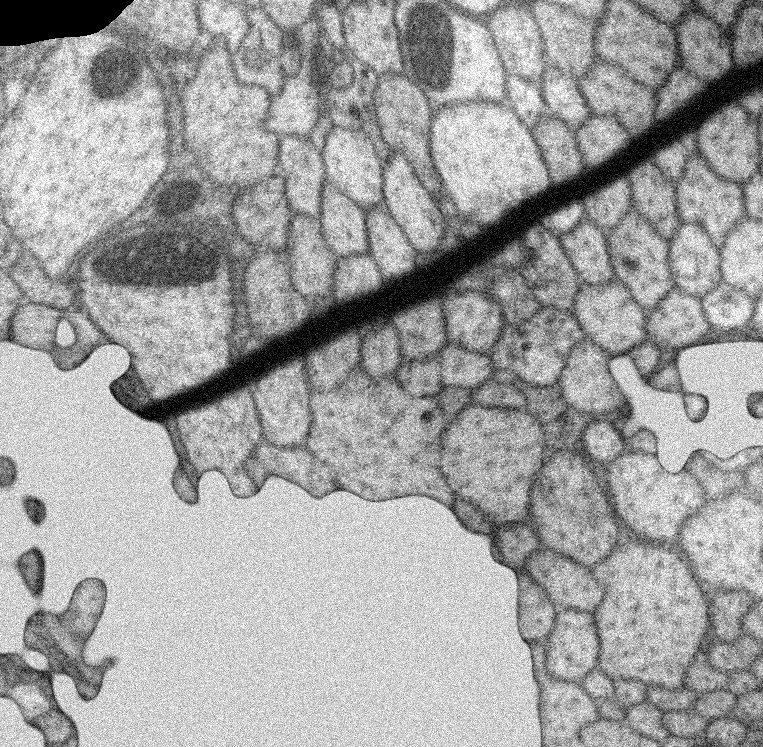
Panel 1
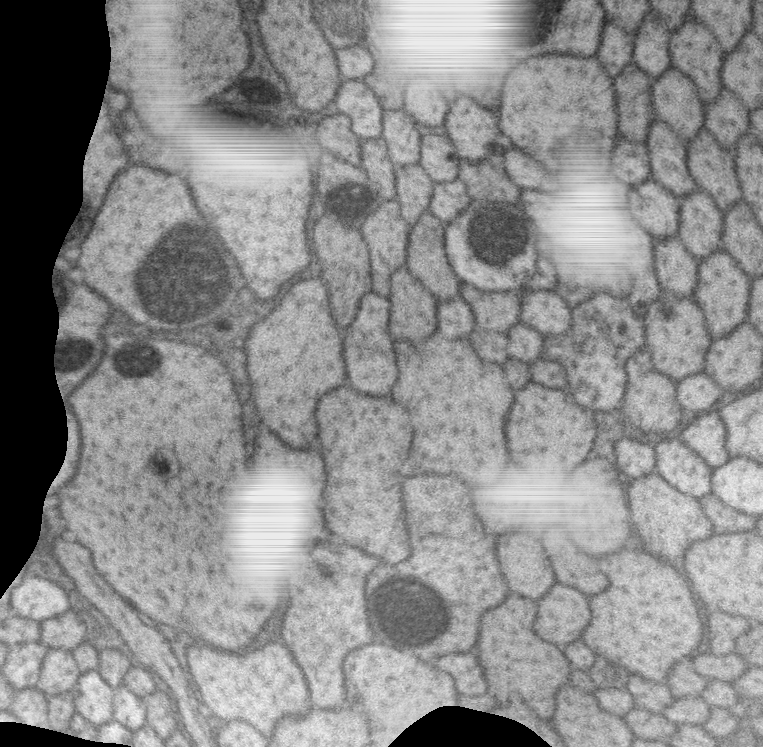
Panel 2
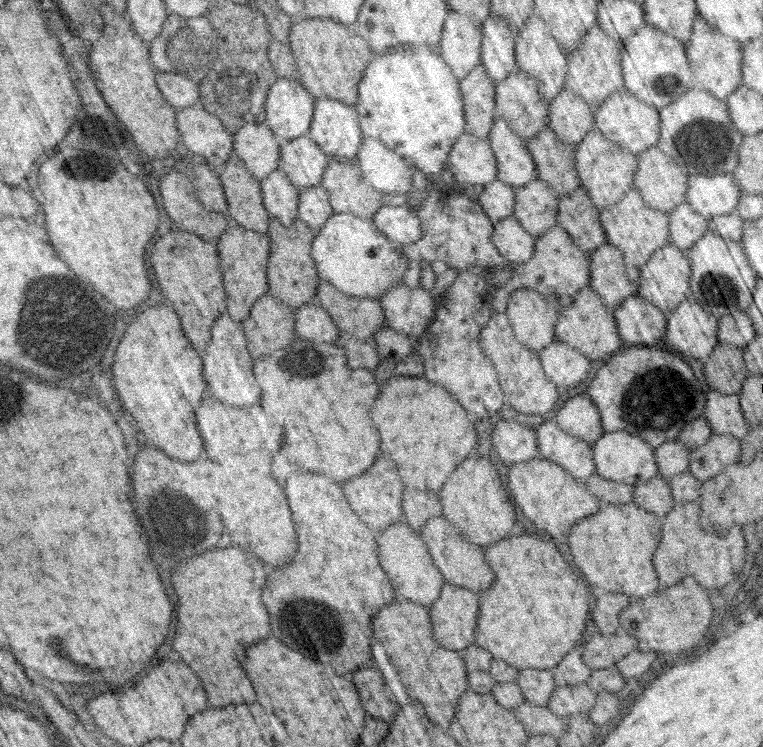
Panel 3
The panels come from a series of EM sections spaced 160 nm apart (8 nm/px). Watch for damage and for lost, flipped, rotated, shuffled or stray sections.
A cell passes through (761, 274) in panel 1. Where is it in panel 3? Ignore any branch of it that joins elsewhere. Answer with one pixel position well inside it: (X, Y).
(664, 280)

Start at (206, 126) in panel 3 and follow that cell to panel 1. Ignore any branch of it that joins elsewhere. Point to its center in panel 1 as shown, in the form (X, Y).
(304, 166)

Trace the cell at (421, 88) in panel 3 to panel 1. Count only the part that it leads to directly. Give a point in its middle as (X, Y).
(490, 164)

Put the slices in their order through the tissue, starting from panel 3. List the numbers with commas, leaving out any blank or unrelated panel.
3, 2, 1

